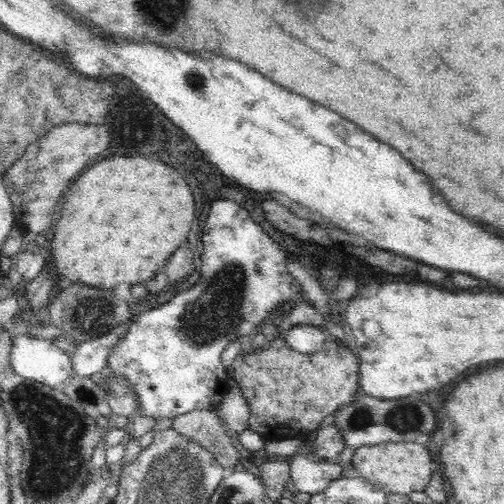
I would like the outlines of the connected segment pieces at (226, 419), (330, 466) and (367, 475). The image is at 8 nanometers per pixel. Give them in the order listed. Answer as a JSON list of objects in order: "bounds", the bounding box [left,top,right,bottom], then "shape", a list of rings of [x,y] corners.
[{"bounds":[216,370,250,433],"shape":[[[231,370],[228,378],[228,393],[222,398],[216,411],[228,431],[241,433],[249,429],[250,407]]]},{"bounds":[290,442,344,495],"shape":[[[305,442],[293,455],[290,488],[313,495],[322,492],[328,484],[342,477],[344,472],[338,464],[316,460],[307,443]]]},{"bounds":[351,442,432,494],"shape":[[[393,442],[357,448],[351,465],[362,478],[377,484],[387,494],[410,494],[424,491],[432,476],[432,456],[426,446],[416,442]]]}]

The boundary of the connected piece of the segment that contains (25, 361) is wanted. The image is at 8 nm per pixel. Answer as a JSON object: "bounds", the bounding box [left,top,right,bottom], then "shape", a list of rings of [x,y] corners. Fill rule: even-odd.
{"bounds":[10,331,72,388],"shape":[[[17,331],[10,348],[10,365],[16,374],[49,387],[59,388],[72,379],[71,358],[50,339]]]}

